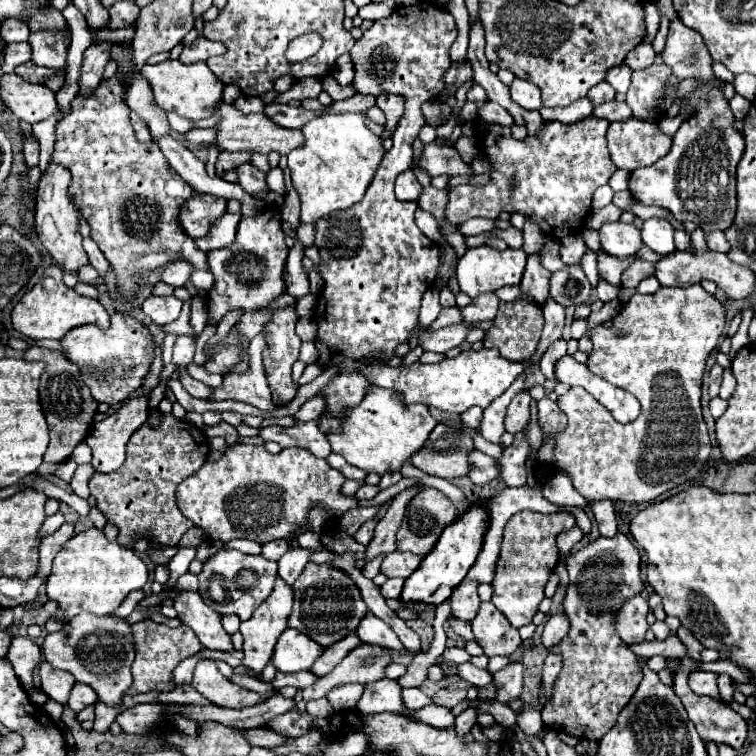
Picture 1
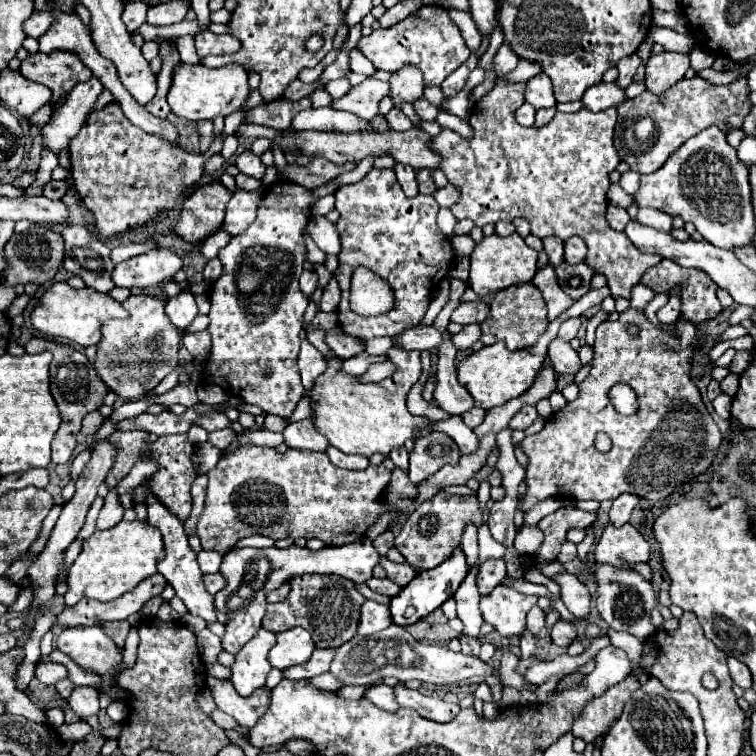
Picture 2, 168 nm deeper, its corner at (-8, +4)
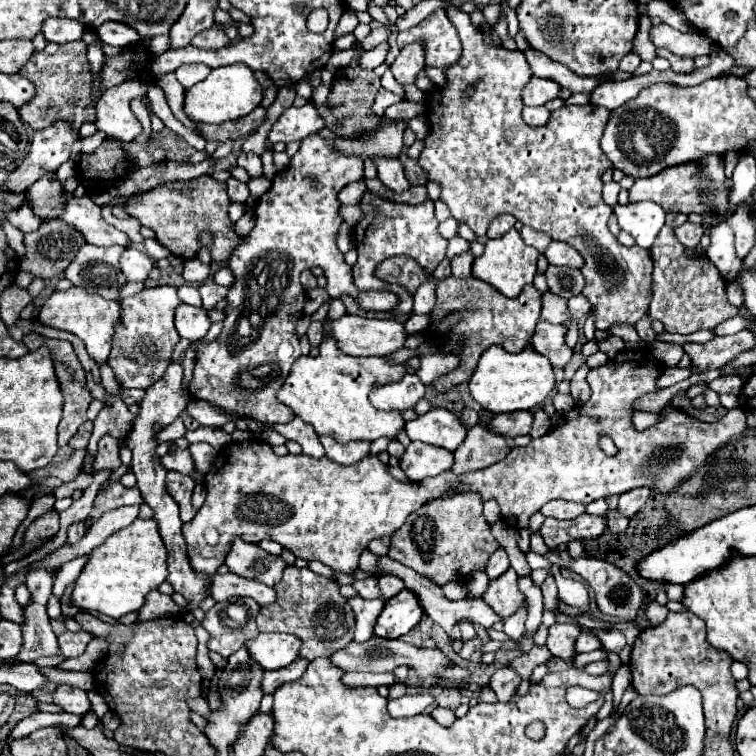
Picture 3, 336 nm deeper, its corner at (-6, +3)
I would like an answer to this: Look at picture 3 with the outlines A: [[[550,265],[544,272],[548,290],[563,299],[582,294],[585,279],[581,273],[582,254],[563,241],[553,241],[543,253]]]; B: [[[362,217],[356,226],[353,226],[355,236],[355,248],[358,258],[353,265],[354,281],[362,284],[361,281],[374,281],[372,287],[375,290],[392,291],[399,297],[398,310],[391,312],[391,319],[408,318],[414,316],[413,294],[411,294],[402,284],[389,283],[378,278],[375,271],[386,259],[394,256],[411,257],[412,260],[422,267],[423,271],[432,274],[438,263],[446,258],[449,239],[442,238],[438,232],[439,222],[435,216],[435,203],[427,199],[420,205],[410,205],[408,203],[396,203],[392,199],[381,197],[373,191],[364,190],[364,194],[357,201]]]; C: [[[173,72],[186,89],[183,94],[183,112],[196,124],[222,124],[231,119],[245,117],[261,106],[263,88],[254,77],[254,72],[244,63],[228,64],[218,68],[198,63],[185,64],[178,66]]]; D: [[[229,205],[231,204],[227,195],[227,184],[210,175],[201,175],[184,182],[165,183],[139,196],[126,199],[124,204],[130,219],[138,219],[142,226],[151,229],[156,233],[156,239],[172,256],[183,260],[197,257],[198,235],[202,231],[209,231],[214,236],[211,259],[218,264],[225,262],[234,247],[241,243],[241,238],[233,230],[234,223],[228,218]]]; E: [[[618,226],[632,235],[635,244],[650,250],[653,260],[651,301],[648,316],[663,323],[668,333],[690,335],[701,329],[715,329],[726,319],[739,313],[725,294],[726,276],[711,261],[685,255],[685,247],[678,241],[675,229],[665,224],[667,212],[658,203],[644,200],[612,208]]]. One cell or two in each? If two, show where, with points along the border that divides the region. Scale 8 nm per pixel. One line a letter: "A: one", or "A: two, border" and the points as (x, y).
A: two, border (550, 264), (572, 266), (580, 269)
B: one
C: two, border (211, 68), (204, 78), (185, 88)
D: one
E: two, border (665, 224), (657, 236), (649, 248)

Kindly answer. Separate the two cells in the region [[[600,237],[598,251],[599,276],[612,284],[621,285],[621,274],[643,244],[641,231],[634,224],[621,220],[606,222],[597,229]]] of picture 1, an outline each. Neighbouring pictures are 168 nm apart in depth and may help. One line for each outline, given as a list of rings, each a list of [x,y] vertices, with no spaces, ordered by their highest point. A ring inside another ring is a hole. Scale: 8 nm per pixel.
[[[621,220],[606,222],[597,229],[600,250],[616,259],[633,258],[643,244],[641,231],[634,224]]]
[[[598,251],[597,260],[599,276],[602,276],[602,278],[605,278],[612,284],[621,285],[621,274],[630,265],[631,258],[616,259]]]

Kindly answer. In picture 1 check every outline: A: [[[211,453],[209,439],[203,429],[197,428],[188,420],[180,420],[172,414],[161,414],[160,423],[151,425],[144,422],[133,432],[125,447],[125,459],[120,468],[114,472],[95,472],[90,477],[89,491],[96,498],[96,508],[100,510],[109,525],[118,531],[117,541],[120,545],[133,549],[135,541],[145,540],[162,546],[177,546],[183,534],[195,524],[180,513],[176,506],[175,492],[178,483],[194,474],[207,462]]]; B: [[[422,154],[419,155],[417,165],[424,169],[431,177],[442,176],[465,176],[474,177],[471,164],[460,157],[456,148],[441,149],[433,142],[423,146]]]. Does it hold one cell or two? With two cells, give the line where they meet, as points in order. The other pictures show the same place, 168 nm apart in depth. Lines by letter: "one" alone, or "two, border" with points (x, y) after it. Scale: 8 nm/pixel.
A: one
B: one

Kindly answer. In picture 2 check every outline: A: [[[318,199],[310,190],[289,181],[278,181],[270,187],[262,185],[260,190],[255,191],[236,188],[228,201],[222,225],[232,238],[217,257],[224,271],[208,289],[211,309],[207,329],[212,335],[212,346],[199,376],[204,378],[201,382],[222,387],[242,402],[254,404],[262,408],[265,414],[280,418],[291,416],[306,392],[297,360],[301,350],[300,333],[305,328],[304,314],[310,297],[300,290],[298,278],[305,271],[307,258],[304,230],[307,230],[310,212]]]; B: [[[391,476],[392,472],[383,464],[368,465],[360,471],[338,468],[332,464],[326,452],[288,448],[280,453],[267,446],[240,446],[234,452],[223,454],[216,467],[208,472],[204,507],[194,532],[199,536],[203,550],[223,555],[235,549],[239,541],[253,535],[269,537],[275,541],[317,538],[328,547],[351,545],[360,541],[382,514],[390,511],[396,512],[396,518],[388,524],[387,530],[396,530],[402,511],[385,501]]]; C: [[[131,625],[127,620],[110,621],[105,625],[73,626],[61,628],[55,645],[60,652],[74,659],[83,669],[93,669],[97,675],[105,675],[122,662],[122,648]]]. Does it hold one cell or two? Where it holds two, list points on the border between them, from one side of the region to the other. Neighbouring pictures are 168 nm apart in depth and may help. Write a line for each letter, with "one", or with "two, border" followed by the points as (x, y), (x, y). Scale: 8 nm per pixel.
A: two, border (268, 187), (259, 201), (255, 218), (242, 232), (232, 237)
B: one
C: two, border (104, 626), (103, 630), (121, 649)

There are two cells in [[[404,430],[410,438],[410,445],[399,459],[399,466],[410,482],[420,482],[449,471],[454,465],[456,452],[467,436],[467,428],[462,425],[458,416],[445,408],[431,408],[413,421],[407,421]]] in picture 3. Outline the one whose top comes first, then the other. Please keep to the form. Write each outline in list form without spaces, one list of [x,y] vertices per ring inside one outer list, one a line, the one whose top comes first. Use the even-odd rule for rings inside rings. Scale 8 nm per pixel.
[[[431,408],[413,421],[407,421],[404,430],[411,442],[421,442],[457,452],[467,436],[467,428],[458,416],[445,408]]]
[[[411,442],[399,459],[399,466],[410,482],[420,482],[449,471],[454,465],[456,453],[428,443]]]

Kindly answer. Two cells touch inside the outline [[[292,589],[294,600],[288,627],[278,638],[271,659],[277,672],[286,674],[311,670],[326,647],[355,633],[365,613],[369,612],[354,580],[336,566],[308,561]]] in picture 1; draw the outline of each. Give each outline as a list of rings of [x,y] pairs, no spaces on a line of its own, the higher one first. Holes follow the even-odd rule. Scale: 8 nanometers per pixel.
[[[308,561],[300,577],[293,583],[293,607],[288,618],[288,627],[307,634],[320,646],[332,646],[335,642],[355,633],[365,613],[369,612],[360,589],[354,580],[341,568],[329,564]]]
[[[286,627],[274,647],[271,662],[277,672],[299,673],[311,670],[312,665],[324,654],[325,646],[312,640],[296,628]]]

